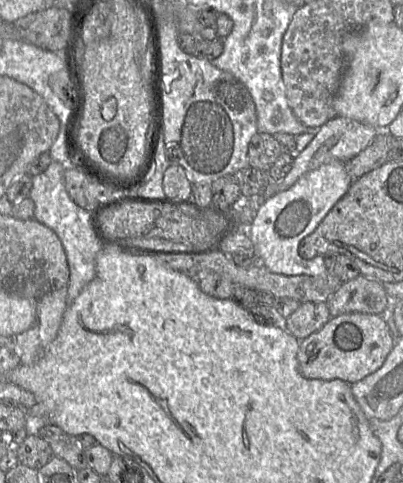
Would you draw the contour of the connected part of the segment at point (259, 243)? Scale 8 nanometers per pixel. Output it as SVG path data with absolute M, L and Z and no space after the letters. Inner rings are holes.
M333 160L306 173L289 189L269 198L259 208L247 229L257 262L273 273L286 276L319 276L326 273L324 257L319 255L303 259L299 255L299 243L317 228L337 201L347 193L352 182L346 163Z

